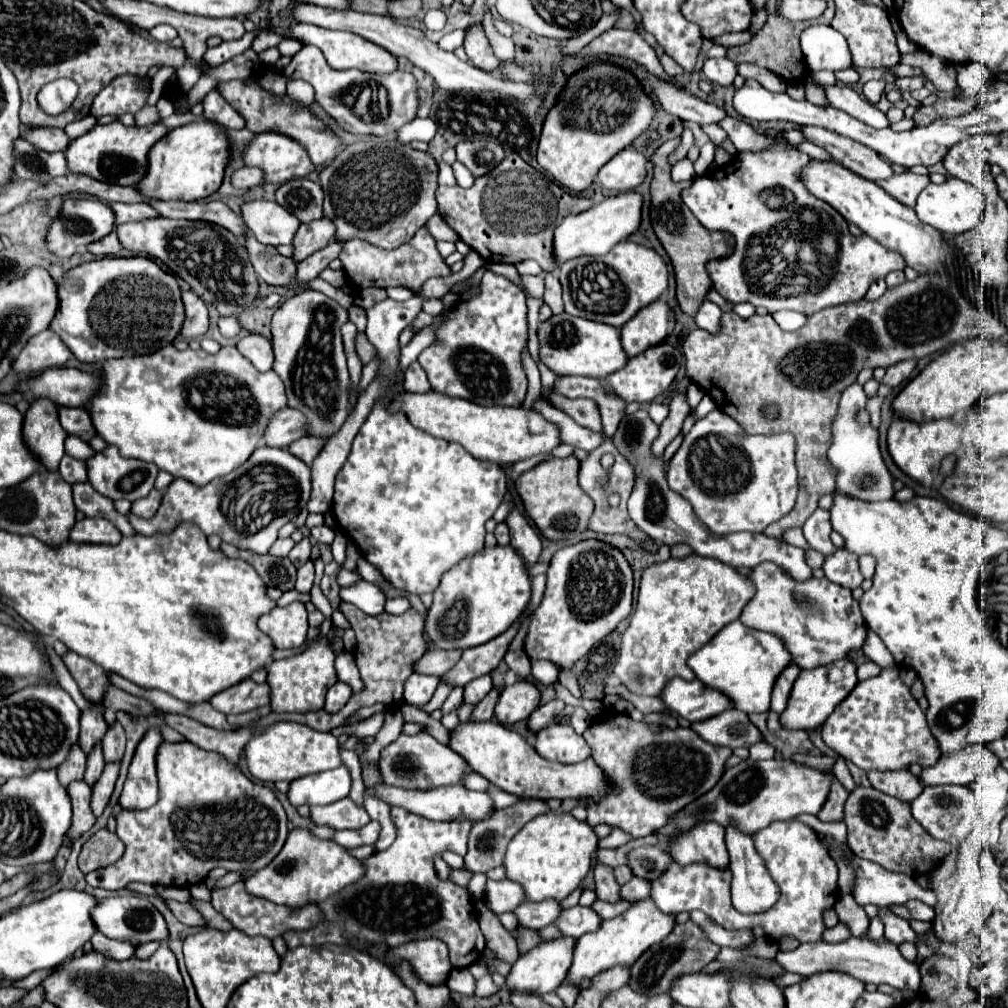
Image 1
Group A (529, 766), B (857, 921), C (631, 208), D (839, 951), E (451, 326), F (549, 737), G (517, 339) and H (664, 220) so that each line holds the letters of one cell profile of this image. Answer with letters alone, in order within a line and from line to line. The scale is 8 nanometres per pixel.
A
B
C
D
E G
F
H

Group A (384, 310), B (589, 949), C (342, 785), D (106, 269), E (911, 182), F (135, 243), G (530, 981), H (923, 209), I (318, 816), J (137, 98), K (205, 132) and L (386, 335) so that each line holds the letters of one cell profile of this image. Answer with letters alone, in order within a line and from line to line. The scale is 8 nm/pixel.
A L
B
C
D
E
F
G
H
I
J
K

